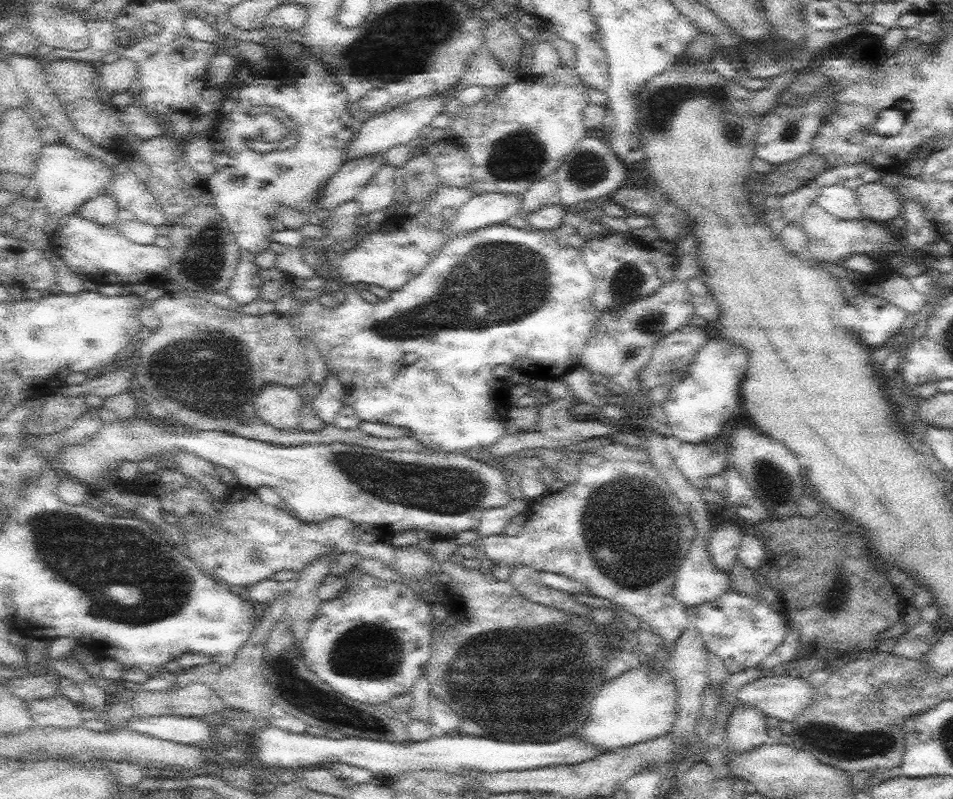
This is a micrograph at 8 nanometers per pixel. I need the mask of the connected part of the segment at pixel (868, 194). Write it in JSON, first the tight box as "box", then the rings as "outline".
{"box":[856,181,905,222],"outline":[[[872,181],[856,189],[861,217],[876,222],[888,222],[903,216],[905,199],[896,188]]]}

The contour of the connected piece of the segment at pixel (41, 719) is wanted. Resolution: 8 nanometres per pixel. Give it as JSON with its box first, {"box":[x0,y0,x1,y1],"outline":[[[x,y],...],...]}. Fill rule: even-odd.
{"box":[28,693,87,728],"outline":[[[62,693],[46,700],[32,700],[28,704],[36,728],[72,728],[80,726],[87,715]]]}

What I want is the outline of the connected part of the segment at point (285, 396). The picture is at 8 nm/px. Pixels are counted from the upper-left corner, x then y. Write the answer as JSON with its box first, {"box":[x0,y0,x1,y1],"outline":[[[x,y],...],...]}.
{"box":[255,384,303,430],"outline":[[[282,384],[263,386],[255,398],[258,416],[270,426],[282,430],[299,428],[302,405],[303,398],[294,387]]]}

